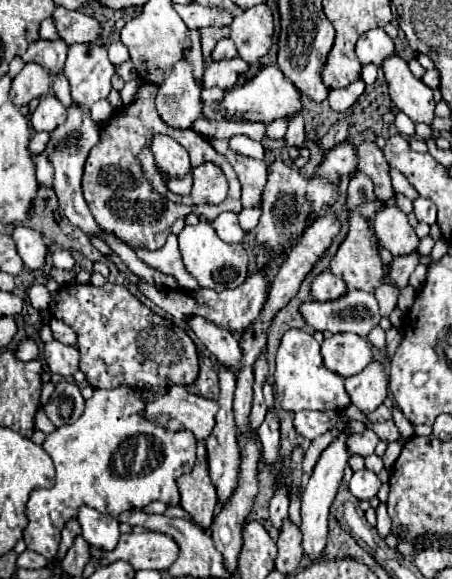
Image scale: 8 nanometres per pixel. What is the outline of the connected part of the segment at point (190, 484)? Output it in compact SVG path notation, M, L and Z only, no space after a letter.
M198 444L198 460L194 464L194 470L178 480L180 486L180 506L194 518L198 526L204 530L210 528L214 510L218 504L216 496L216 486L210 480L208 474L208 460L206 460L206 450L204 444Z

